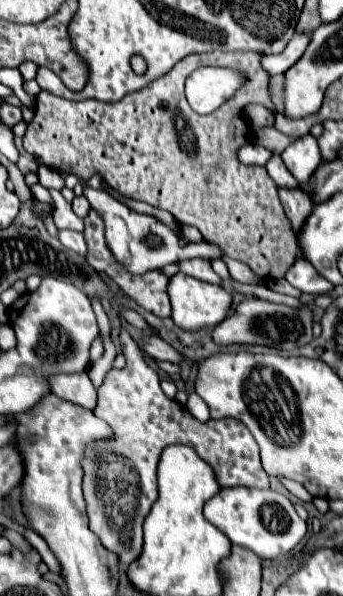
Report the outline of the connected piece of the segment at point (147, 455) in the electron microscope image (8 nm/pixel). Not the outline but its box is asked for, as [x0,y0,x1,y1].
[83,327,269,563]

